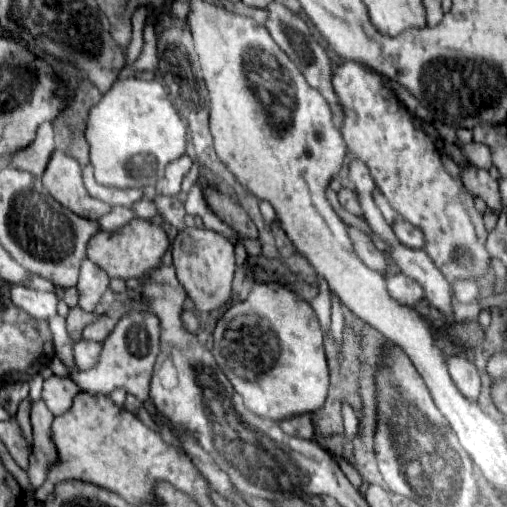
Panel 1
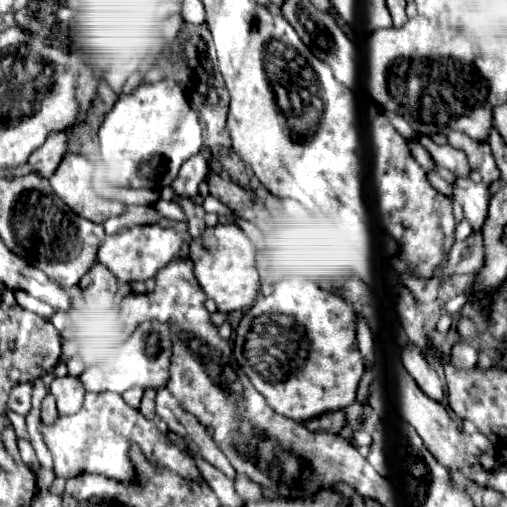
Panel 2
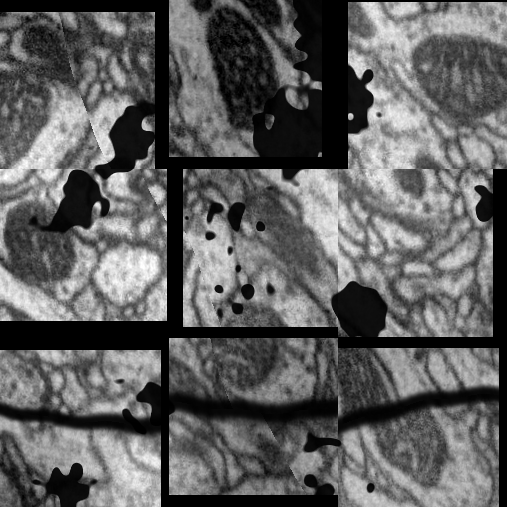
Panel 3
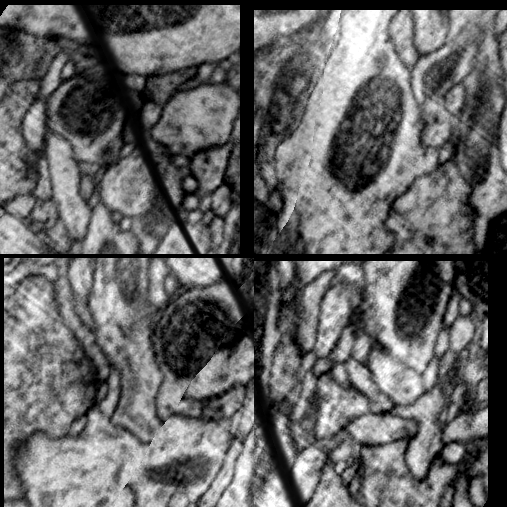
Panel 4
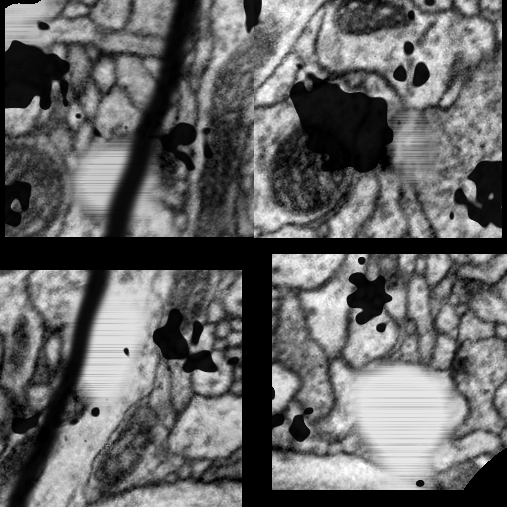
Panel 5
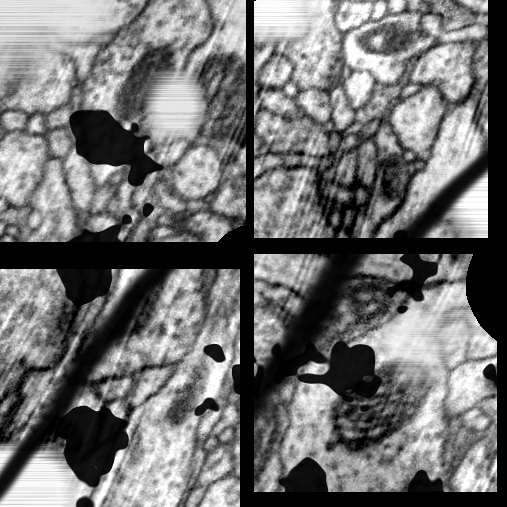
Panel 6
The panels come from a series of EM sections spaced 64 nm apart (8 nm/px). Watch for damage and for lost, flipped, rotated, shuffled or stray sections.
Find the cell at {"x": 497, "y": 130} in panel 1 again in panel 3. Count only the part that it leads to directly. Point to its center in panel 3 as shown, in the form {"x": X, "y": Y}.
{"x": 506, "y": 152}

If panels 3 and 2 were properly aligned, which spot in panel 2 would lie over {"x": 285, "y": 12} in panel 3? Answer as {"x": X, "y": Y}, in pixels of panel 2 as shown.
{"x": 337, "y": 35}

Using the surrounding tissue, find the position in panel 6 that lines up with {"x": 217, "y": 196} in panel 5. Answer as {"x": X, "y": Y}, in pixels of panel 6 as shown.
{"x": 224, "y": 291}

